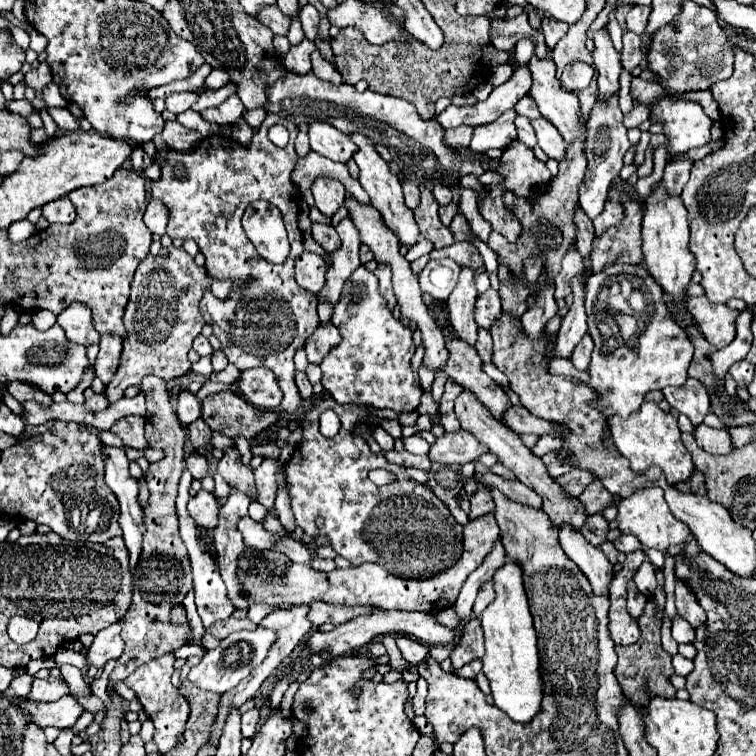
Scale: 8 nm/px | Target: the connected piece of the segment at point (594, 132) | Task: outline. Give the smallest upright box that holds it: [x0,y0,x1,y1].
[579,94,629,220]

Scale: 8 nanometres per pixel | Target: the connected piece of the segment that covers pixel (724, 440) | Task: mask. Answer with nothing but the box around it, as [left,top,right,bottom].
[693,424,735,454]

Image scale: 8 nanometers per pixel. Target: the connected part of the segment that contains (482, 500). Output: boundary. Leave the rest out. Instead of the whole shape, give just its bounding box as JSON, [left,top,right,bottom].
[469,488,495,520]

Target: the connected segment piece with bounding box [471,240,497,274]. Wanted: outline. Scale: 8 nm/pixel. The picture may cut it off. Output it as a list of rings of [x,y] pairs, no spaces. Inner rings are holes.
[[[473,240],[471,244],[475,244],[475,246],[479,248],[483,260],[485,260],[485,268],[487,268],[487,272],[489,272],[489,274],[491,274],[491,272],[497,272],[497,254],[495,254],[485,242],[481,242],[481,240]]]

